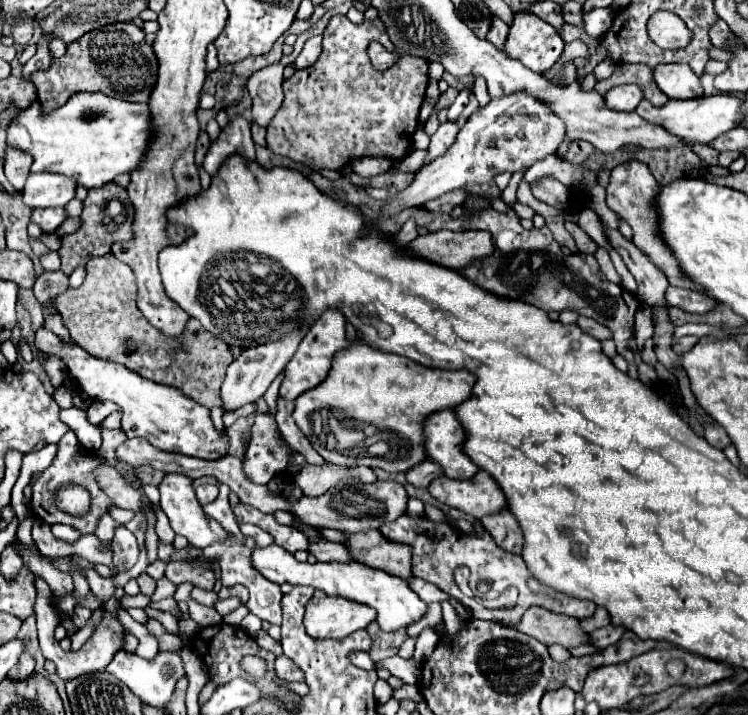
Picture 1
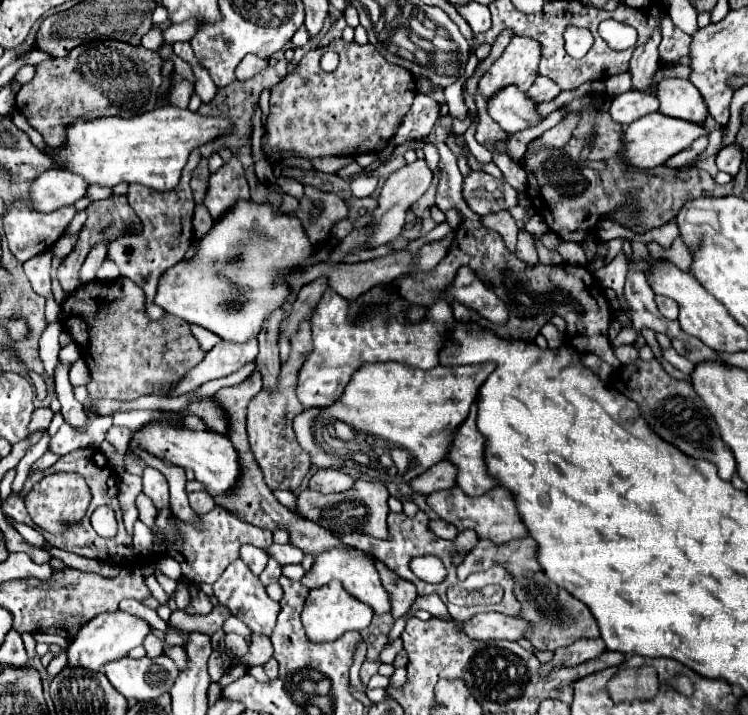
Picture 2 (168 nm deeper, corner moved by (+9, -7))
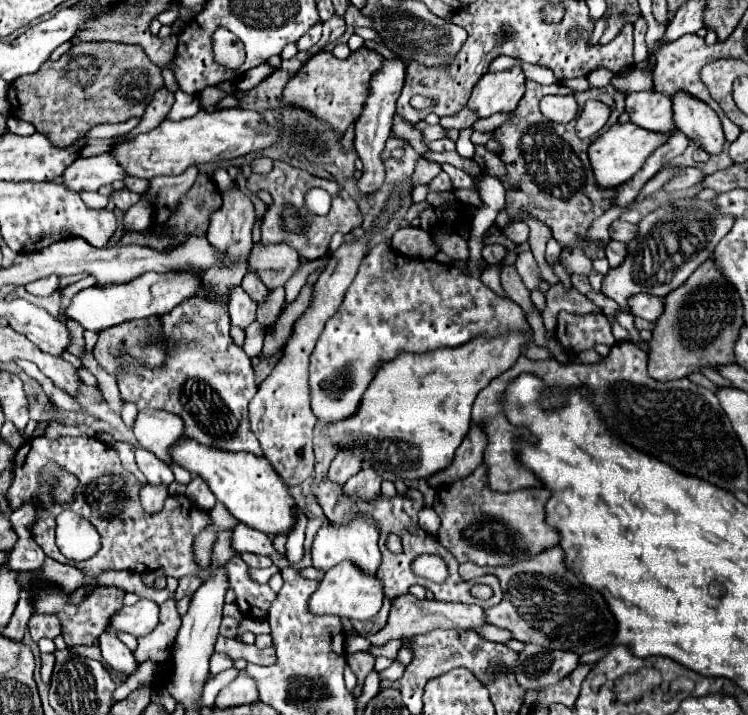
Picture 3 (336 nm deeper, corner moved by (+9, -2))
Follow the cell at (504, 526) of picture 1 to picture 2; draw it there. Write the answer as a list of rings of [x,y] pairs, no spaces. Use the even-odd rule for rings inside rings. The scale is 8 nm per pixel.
[[[531,537],[515,539],[505,545],[493,545],[491,541],[481,539],[465,555],[465,561],[457,567],[457,577],[459,577],[459,581],[465,581],[471,573],[487,571],[493,565],[501,565],[517,581],[515,597],[517,597],[517,601],[521,601],[521,613],[517,617],[531,623],[531,629],[529,629],[529,633],[525,633],[525,639],[529,639],[535,649],[555,651],[559,647],[567,647],[567,645],[575,643],[577,639],[599,637],[599,627],[597,627],[597,621],[595,621],[593,613],[589,611],[589,607],[583,601],[571,597],[569,591],[551,583],[545,577],[545,573],[541,573],[541,565],[537,565],[537,543]]]

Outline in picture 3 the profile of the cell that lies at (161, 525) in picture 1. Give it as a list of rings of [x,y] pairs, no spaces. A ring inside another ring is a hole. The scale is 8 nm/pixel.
[[[145,484],[141,488],[141,492],[139,492],[139,498],[141,498],[143,510],[149,512],[149,514],[155,514],[155,512],[163,510],[165,500],[169,498],[167,486],[151,486],[151,484]]]

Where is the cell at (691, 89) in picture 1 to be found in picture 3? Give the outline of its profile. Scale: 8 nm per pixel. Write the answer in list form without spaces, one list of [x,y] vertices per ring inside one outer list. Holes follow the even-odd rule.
[[[679,90],[671,96],[671,108],[677,130],[687,134],[709,154],[721,152],[725,136],[721,132],[721,122],[709,104],[687,96],[685,90]]]

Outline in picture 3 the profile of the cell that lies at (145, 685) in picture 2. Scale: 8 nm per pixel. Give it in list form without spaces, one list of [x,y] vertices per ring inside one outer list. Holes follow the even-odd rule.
[[[99,636],[99,648],[101,648],[101,656],[103,662],[109,664],[115,672],[131,676],[137,672],[139,664],[135,660],[135,656],[131,654],[131,650],[115,636]]]

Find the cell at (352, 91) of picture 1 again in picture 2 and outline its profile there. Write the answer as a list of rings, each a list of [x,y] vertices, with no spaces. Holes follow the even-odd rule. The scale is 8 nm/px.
[[[337,39],[329,47],[309,51],[295,71],[271,89],[271,113],[267,117],[263,149],[267,157],[279,157],[287,149],[309,157],[377,153],[391,141],[415,95],[413,75],[385,61],[373,45]],[[325,51],[339,55],[339,67],[331,73],[319,65]]]

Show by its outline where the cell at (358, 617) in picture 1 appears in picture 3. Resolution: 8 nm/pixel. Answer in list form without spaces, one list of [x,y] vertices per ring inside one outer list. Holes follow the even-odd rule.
[[[337,564],[329,572],[325,572],[323,580],[319,582],[319,588],[309,598],[309,610],[315,616],[333,614],[349,620],[369,620],[379,612],[381,602],[383,602],[383,588],[375,576],[365,576],[363,572],[357,572],[353,564]]]

